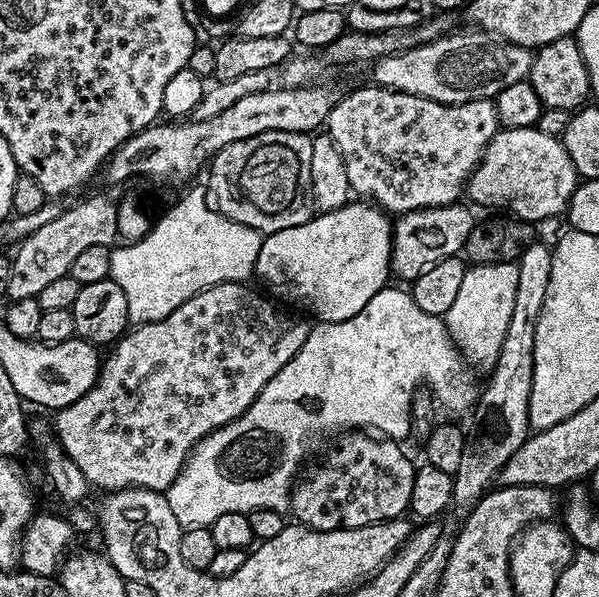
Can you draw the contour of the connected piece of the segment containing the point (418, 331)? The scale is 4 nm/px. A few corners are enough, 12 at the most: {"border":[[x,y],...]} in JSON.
{"border":[[407,289],[313,325],[166,491],[181,527],[287,511],[341,432],[393,440],[477,371]]}

